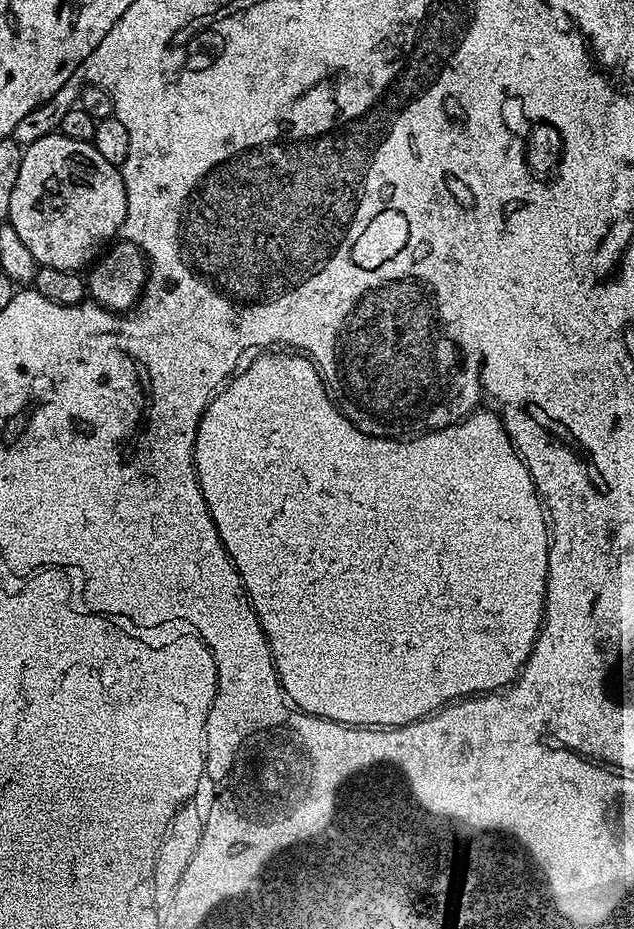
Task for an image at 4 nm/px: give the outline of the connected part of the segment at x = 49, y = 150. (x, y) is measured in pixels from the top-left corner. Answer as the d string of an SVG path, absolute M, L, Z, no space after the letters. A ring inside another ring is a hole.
M41 134L38 142L24 148L22 170L18 170L18 182L14 182L14 194L10 194L8 223L18 232L37 265L64 272L87 269L101 255L105 245L117 239L125 218L126 186L120 169L106 162L91 142L78 142L59 134Z

